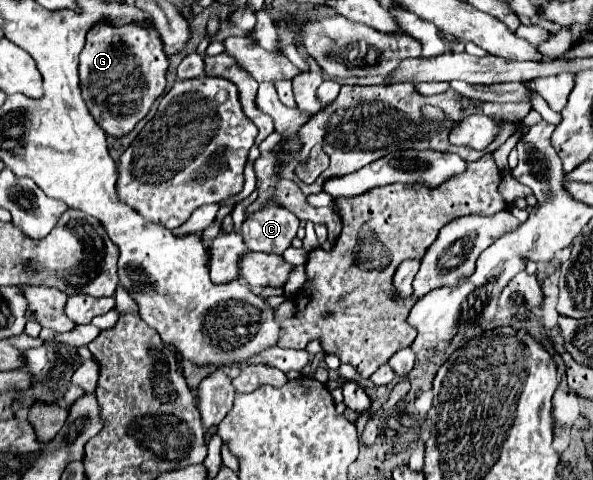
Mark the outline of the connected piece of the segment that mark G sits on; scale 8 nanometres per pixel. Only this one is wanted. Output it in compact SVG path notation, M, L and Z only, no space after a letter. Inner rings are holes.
M99 22L89 30L85 48L79 54L79 80L83 100L95 122L109 136L125 136L133 126L147 116L153 102L165 90L165 74L169 58L163 54L161 36L153 26L129 22L115 26Z

